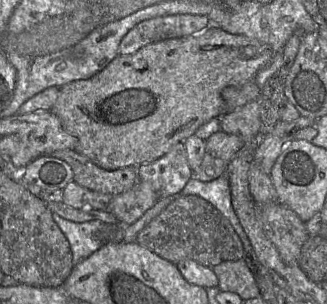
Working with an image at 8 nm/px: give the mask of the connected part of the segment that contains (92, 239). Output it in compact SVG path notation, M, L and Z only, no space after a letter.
M52 213L52 218L70 244L70 248L73 254L73 267L82 260L89 257L93 252L102 246L101 240L98 239L98 233L101 231L103 226L110 225L102 221L76 223L63 219L55 213Z

